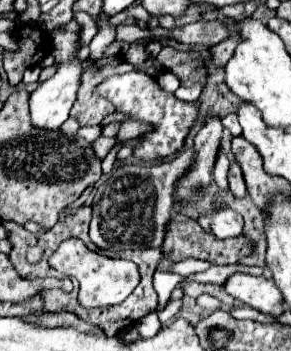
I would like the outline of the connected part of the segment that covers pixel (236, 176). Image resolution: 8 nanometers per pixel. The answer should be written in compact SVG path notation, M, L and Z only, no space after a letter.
M234 161L230 163L230 171L228 171L228 187L234 193L234 197L242 199L246 197L246 185L244 185L244 177L242 177L242 169L240 165Z

